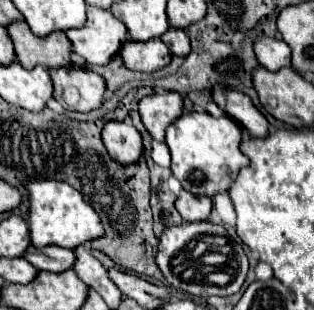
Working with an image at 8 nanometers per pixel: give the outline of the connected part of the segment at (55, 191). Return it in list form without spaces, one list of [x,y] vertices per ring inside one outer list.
[[[21,181],[21,185],[29,193],[29,233],[31,245],[45,247],[45,245],[59,245],[65,249],[75,249],[77,245],[95,239],[103,233],[101,219],[97,217],[95,209],[87,205],[71,185],[63,181]]]

